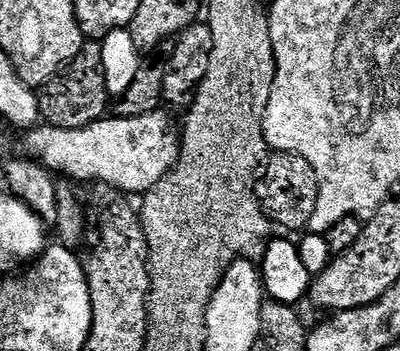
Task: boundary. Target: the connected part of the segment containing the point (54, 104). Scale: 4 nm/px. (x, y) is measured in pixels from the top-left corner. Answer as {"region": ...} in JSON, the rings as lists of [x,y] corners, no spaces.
{"region":[[[96,40],[85,41],[83,50],[63,72],[51,78],[38,94],[40,117],[49,126],[64,129],[86,128],[110,110],[110,95],[102,66],[102,48]]]}

